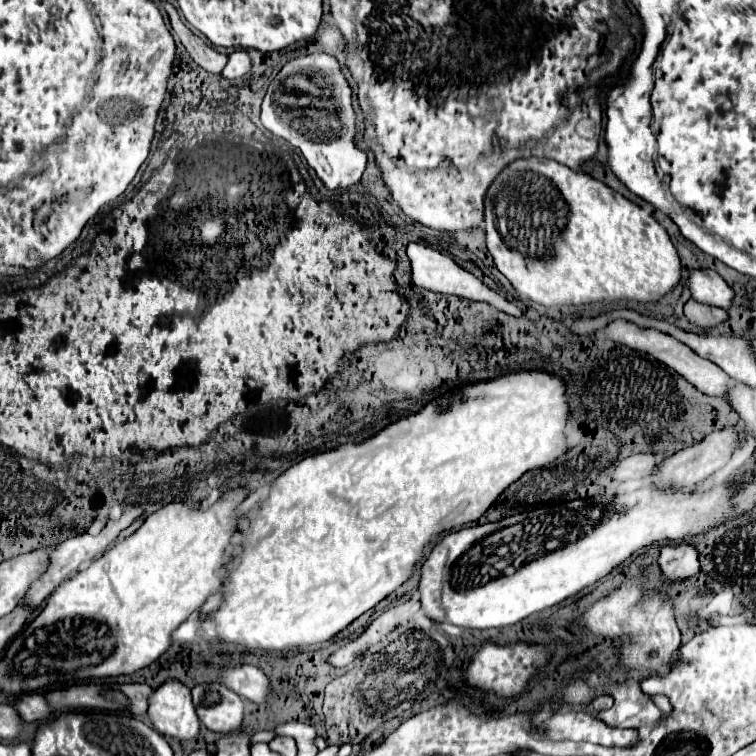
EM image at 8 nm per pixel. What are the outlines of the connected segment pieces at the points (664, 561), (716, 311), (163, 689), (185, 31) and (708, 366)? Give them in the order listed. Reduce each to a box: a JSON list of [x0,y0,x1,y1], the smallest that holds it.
[[659,544,699,582],[683,298,727,330],[147,680,199,740],[165,4,227,74],[601,320,735,398]]

